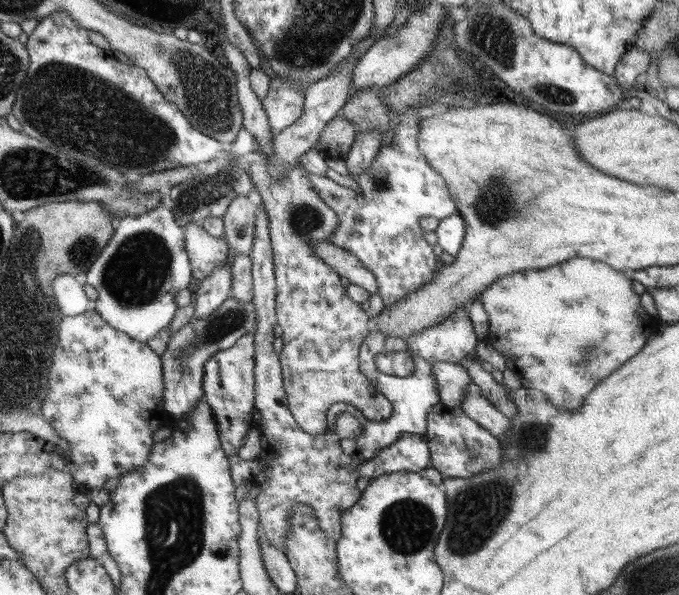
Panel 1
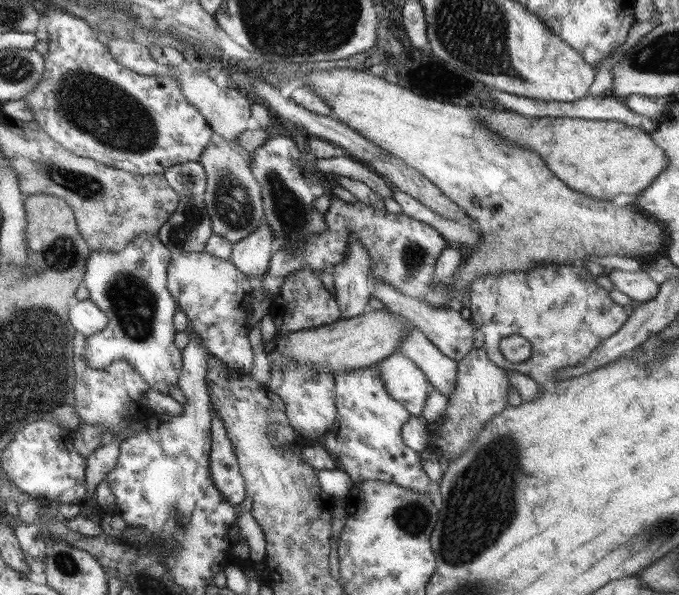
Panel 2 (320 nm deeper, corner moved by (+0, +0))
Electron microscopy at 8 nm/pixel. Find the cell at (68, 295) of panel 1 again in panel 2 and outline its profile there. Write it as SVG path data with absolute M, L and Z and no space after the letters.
M90 299L74 301L71 321L75 330L86 337L102 332L109 323L106 313Z

